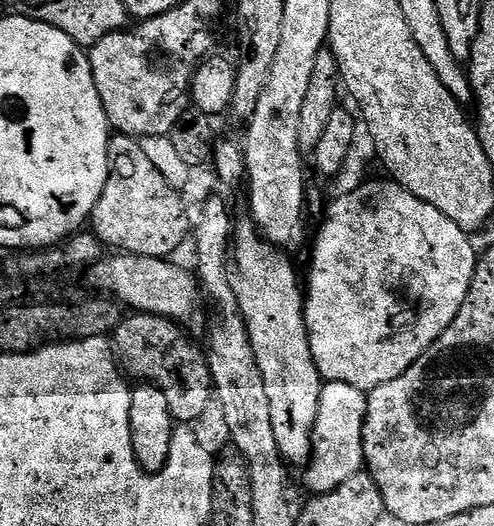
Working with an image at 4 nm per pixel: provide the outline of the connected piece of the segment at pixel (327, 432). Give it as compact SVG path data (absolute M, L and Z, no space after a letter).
M331 380L322 387L319 414L313 427L313 455L309 457L304 469L305 484L310 488L310 493L320 494L335 490L335 486L343 486L347 478L362 471L365 463L363 426L366 410L366 393L359 391L355 386Z

